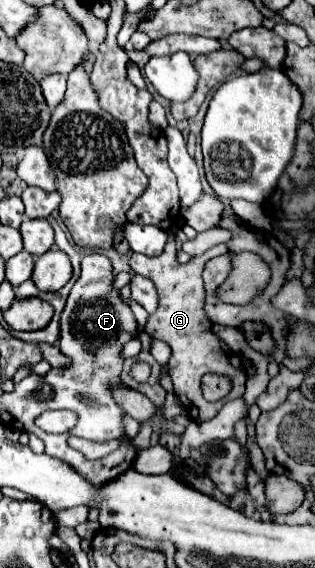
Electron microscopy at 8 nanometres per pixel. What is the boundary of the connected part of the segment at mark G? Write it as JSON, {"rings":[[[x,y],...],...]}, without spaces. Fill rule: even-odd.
{"rings":[[[178,228],[171,230],[162,255],[146,257],[146,255],[140,255],[140,253],[132,253],[130,267],[132,267],[134,273],[148,277],[156,285],[158,309],[152,315],[148,315],[144,331],[152,337],[158,337],[158,339],[166,341],[172,347],[172,357],[168,359],[166,367],[168,367],[168,373],[170,373],[172,383],[174,383],[174,395],[186,407],[190,419],[196,421],[196,423],[202,423],[202,421],[212,419],[224,403],[244,395],[244,383],[246,383],[248,375],[244,373],[244,369],[242,369],[244,365],[238,363],[236,355],[234,355],[234,363],[230,363],[232,353],[226,353],[220,345],[216,347],[212,343],[212,339],[208,339],[208,329],[210,329],[212,323],[204,317],[204,309],[202,309],[204,297],[206,297],[204,283],[202,283],[202,267],[208,259],[228,253],[228,247],[226,245],[216,245],[216,247],[208,249],[204,255],[194,257],[188,263],[180,265],[177,261],[175,245],[178,230]],[[204,373],[216,373],[216,375],[228,377],[232,381],[230,393],[216,403],[208,403],[202,397],[202,387],[200,387],[200,379],[202,379]]]}

